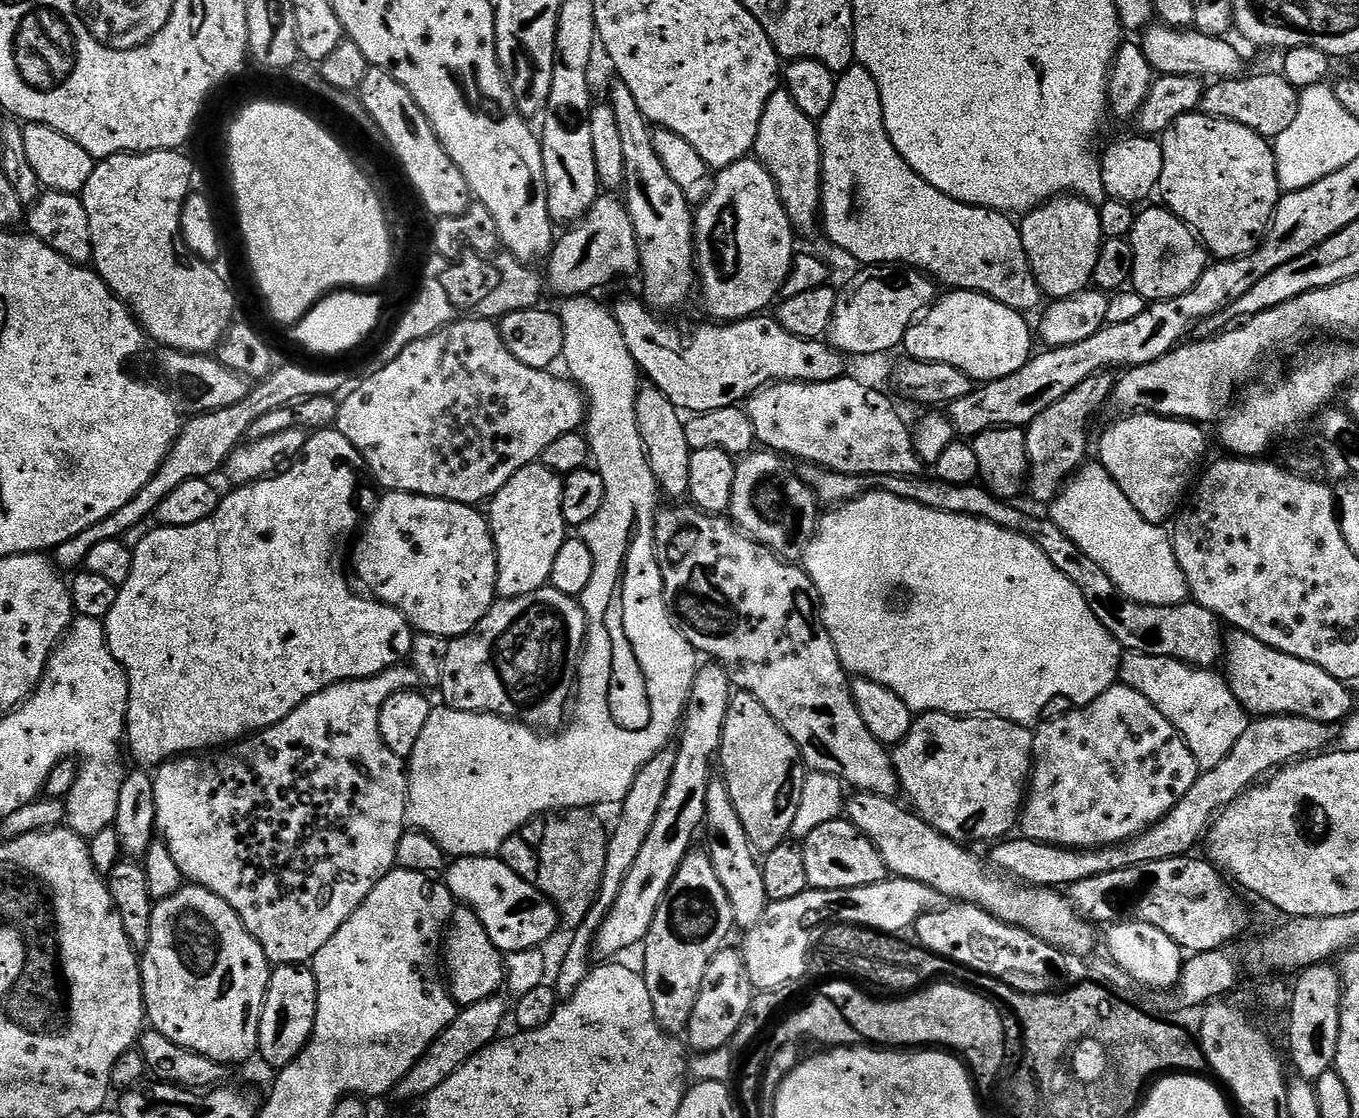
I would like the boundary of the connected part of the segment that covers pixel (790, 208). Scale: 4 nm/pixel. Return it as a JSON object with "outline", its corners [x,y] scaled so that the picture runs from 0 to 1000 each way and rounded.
{"outline":[[[572,81],[564,91],[564,98],[561,98],[561,106],[558,113],[558,123],[555,133],[556,142],[567,152],[570,163],[572,166],[574,180],[583,197],[584,205],[595,208],[601,203],[603,189],[603,116],[601,108],[596,106],[590,98],[587,98],[587,91],[578,81]]]}

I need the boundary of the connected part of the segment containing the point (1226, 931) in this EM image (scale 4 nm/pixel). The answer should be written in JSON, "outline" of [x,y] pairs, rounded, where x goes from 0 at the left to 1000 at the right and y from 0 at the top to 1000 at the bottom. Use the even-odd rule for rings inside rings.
{"outline":[[[877,764],[865,766],[855,771],[835,773],[829,778],[820,778],[817,782],[808,782],[805,785],[796,785],[796,789],[786,792],[784,804],[789,809],[789,813],[794,818],[795,822],[804,828],[818,827],[820,823],[818,816],[828,816],[828,820],[846,828],[852,828],[855,835],[861,835],[861,839],[864,839],[865,845],[870,848],[872,852],[896,850],[904,846],[904,843],[918,828],[918,816],[915,813],[915,807],[903,794],[901,784],[895,774],[888,768],[879,769],[879,767]]]}

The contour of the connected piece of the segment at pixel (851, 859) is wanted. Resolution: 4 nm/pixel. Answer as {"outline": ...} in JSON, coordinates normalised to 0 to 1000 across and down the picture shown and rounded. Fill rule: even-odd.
{"outline":[[[623,732],[608,735],[597,746],[591,749],[590,758],[593,767],[593,785],[595,795],[623,796],[654,786],[655,781],[649,771],[649,764]]]}

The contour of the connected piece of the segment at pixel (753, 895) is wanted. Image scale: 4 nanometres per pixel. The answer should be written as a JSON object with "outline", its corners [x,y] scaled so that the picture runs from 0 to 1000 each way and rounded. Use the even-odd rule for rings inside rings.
{"outline":[[[522,700],[519,725],[521,725],[519,741],[524,743],[522,765],[525,782],[528,782],[528,789],[531,789],[537,803],[539,824],[544,829],[545,826],[545,831],[550,832],[559,826],[567,808],[564,800],[564,789],[561,789],[561,775],[558,772],[558,766],[553,758],[552,750],[546,739],[546,732],[543,732],[543,725],[540,725],[540,717],[537,717],[535,701]]]}

